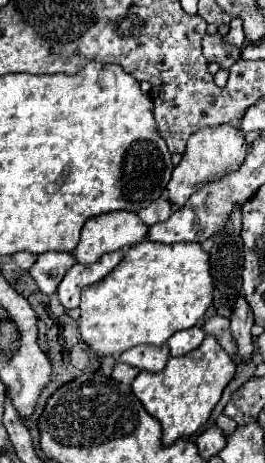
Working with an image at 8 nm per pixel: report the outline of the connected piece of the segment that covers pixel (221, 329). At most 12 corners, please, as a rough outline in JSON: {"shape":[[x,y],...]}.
{"shape":[[212,316],[202,330],[214,336],[230,356],[236,354],[228,318]]}

